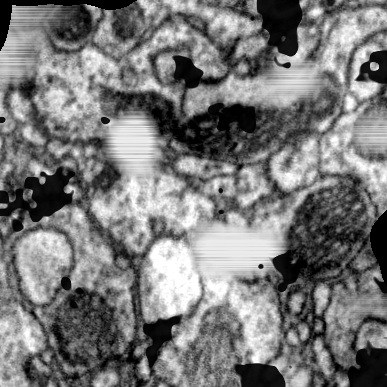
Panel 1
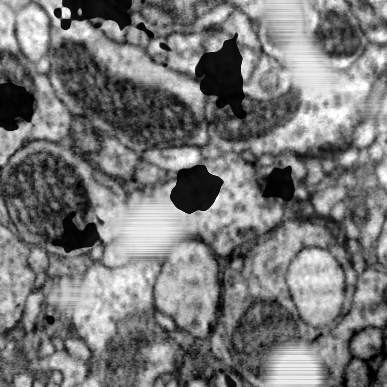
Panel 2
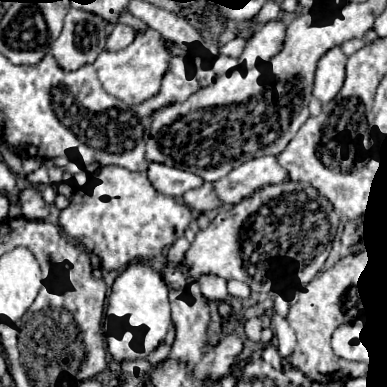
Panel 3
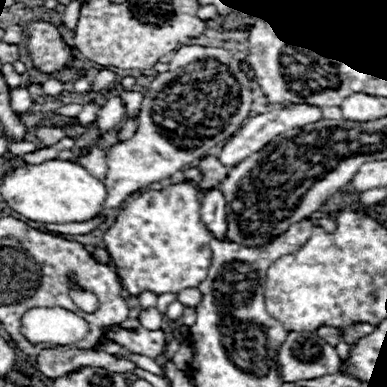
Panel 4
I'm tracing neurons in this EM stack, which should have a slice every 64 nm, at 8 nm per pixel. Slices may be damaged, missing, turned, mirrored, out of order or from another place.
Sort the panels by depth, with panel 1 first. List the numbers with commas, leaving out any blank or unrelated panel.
1, 2, 3, 4

